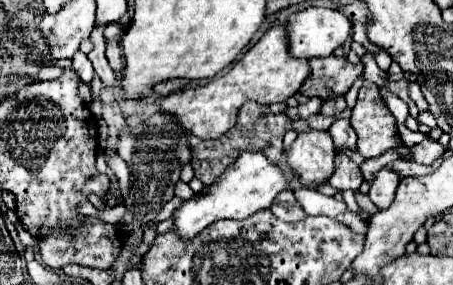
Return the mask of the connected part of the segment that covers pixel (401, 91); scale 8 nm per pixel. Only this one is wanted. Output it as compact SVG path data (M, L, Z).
M400 79L400 81L388 81L388 85L386 85L386 89L390 91L390 93L394 93L394 95L398 95L402 101L406 101L406 105L410 107L410 115L418 115L418 107L414 105L414 101L410 99L410 95L408 95L408 79Z

